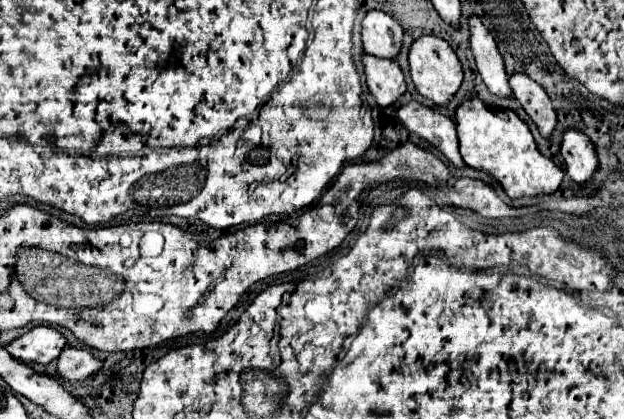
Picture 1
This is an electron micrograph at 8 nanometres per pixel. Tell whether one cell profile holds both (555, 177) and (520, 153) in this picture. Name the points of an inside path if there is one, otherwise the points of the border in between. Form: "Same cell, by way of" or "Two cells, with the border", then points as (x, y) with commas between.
Same cell, by way of (534, 167)

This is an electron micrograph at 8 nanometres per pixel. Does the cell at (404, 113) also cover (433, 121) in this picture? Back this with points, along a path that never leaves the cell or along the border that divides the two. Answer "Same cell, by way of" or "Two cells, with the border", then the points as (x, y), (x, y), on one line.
Same cell, by way of (419, 114)

